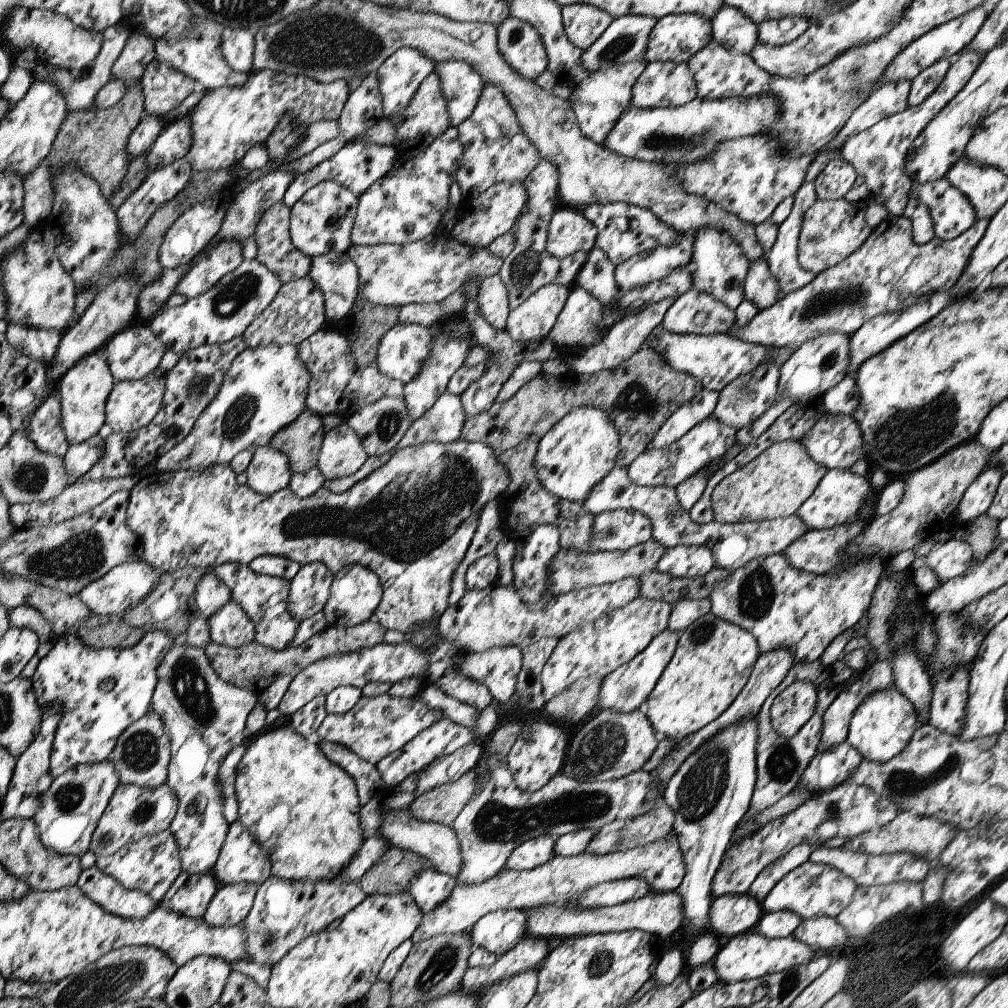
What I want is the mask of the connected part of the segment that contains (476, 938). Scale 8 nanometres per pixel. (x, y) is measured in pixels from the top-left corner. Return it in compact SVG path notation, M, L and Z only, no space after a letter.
M518 909L489 912L476 921L469 930L472 953L484 948L497 957L510 952L528 933L526 911Z

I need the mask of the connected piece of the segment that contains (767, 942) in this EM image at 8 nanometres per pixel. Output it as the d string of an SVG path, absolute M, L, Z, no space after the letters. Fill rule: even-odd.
M750 930L724 940L712 964L718 980L724 983L733 983L760 978L801 964L808 964L814 958L814 953L815 951L808 944L804 944L802 940L796 940L793 935L770 939L756 930Z

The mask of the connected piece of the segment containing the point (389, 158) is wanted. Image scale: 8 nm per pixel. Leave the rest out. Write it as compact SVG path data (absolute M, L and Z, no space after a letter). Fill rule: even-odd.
M352 142L345 144L334 156L324 160L315 166L312 170L295 176L294 180L288 185L285 195L283 196L284 204L293 208L294 204L300 202L310 188L317 187L318 184L325 181L337 181L338 184L344 185L356 194L362 194L369 190L378 180L382 180L382 176L386 176L386 172L390 172L390 168L395 162L398 150L393 146L380 146L380 144L364 144L364 142Z

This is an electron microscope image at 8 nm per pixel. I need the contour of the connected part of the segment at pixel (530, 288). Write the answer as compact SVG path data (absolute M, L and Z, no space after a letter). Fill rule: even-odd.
M541 160L540 164L522 182L522 186L526 188L528 200L526 200L526 206L522 208L522 214L518 216L518 221L511 228L515 238L514 248L503 259L502 268L498 272L506 290L508 290L510 311L546 284L556 283L569 288L575 286L576 276L587 259L587 253L582 251L559 259L546 250L548 226L552 222L552 216L554 216L556 209L561 205L558 192L558 170L552 161Z

